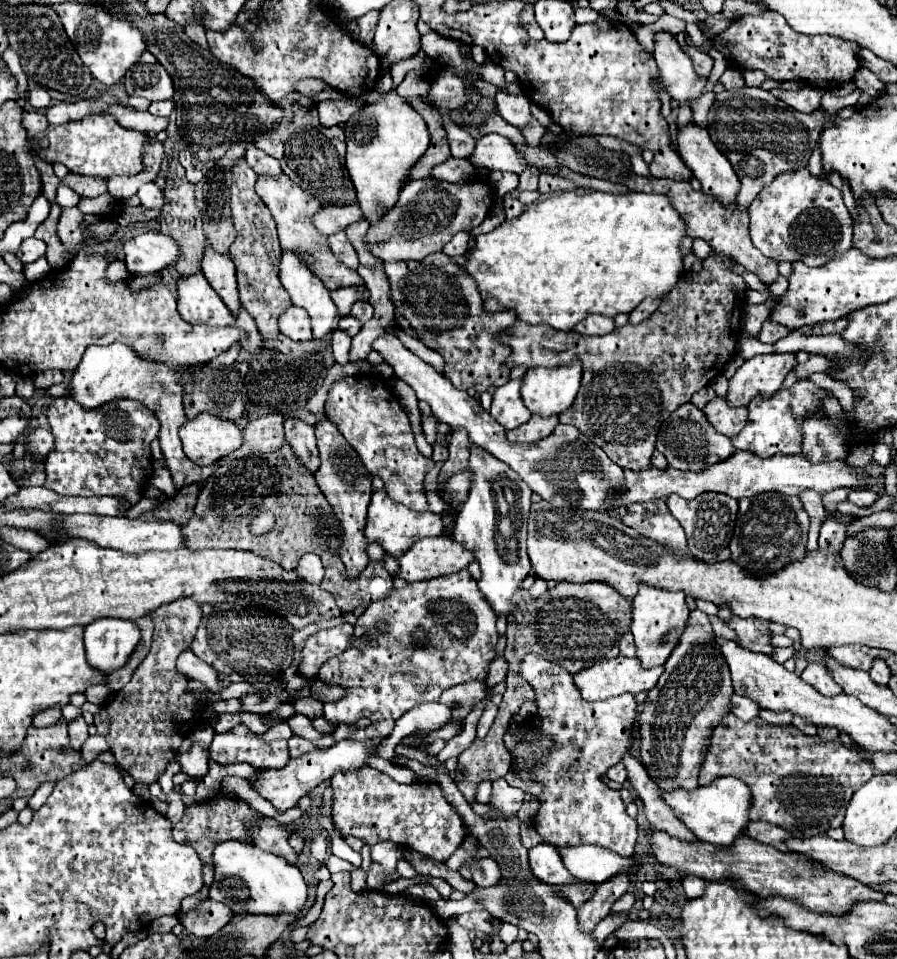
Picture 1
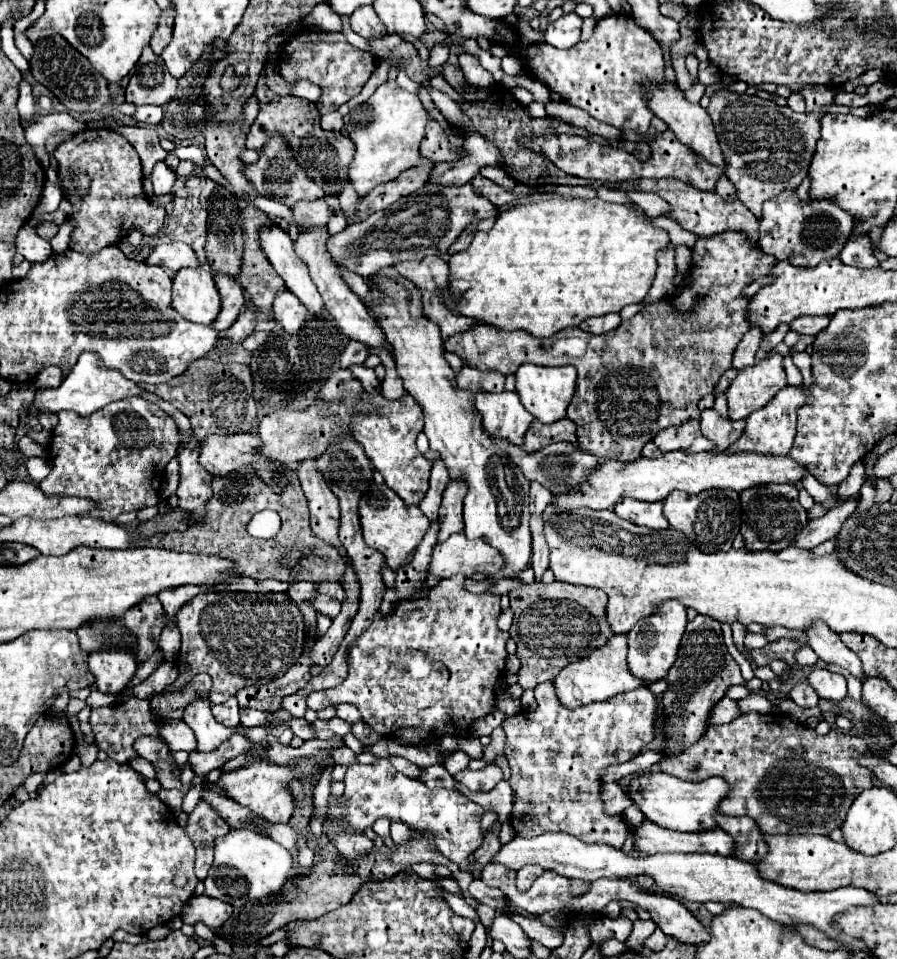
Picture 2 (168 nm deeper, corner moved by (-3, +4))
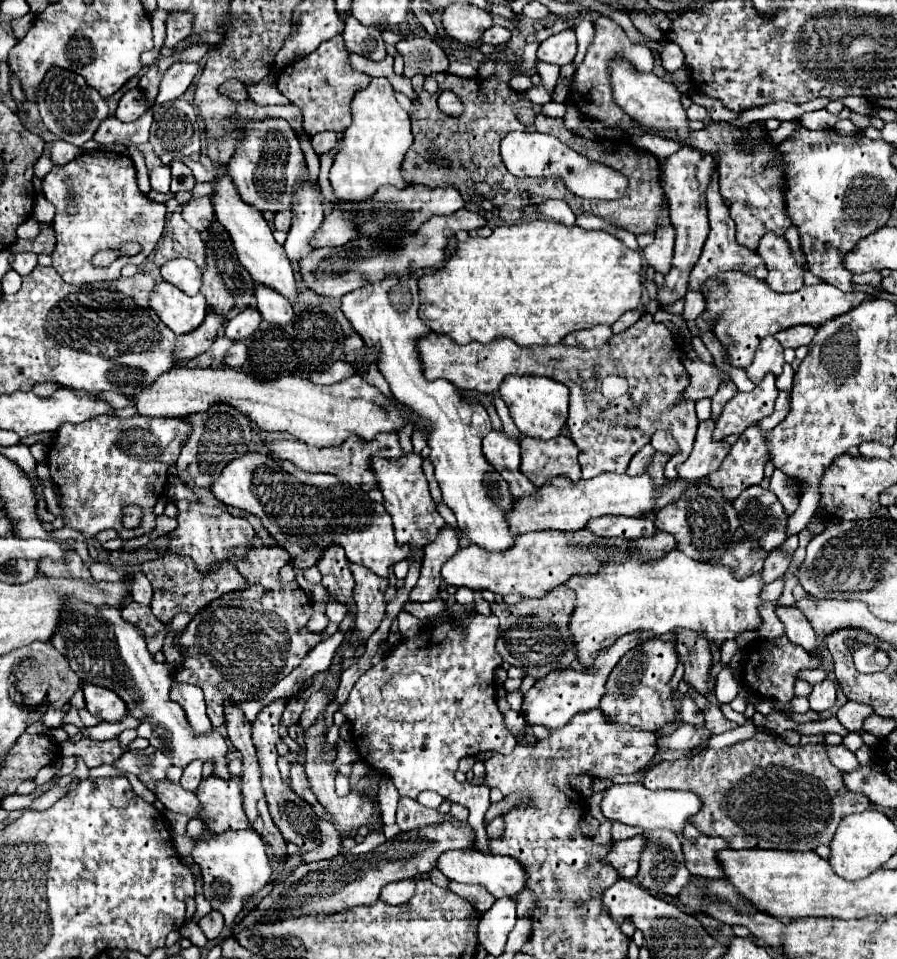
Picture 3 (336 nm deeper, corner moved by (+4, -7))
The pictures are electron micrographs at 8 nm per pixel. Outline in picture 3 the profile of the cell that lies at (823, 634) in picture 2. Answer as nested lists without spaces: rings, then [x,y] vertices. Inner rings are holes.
[[[776,603],[776,615],[778,619],[784,623],[786,627],[786,637],[796,643],[802,645],[808,653],[818,653],[818,639],[816,633],[812,629],[812,625],[808,623],[808,619],[802,615],[802,611],[796,605],[780,605]]]

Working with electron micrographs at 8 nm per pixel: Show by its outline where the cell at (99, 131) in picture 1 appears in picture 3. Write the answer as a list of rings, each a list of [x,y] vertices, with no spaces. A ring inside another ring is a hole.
[[[110,151],[82,153],[58,171],[50,171],[42,179],[44,197],[56,207],[52,221],[56,233],[56,249],[50,255],[56,273],[70,285],[118,279],[124,265],[140,265],[156,247],[166,223],[166,207],[150,201],[136,183],[136,169],[128,155]],[[76,183],[76,185],[72,185]],[[74,195],[76,215],[68,213],[68,201]],[[126,241],[138,241],[142,251],[136,257],[120,257],[110,267],[94,269],[92,257],[102,249],[120,247]]]

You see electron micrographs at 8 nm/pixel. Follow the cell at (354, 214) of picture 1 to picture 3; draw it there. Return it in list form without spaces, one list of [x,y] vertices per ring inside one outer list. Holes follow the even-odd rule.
[[[278,211],[276,217],[274,217],[274,229],[276,231],[288,231],[290,229],[290,219],[292,219],[290,211]]]

